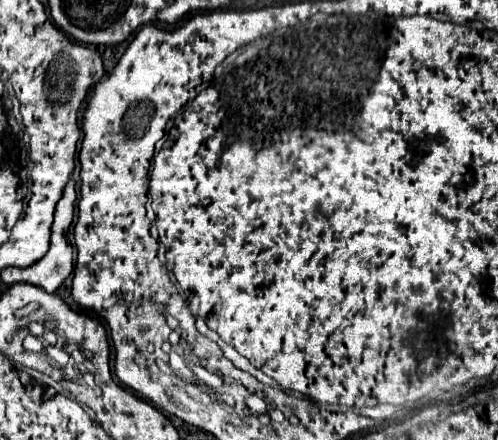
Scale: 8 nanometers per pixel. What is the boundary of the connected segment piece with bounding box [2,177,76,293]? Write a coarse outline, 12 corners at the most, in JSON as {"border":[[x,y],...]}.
{"border":[[76,181],[56,205],[50,251],[32,267],[6,267],[2,281],[32,283],[48,293],[70,275]]}

